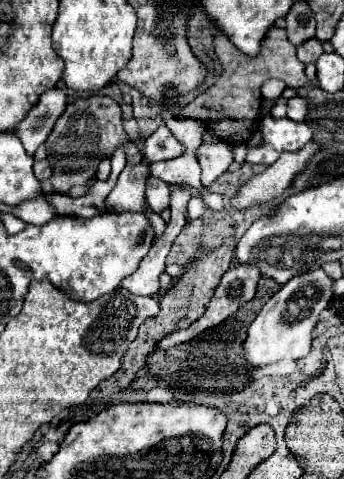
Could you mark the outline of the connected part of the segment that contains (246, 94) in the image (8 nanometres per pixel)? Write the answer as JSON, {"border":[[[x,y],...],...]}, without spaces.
{"border":[[[272,26],[268,30],[268,34],[264,36],[264,42],[260,46],[260,54],[248,58],[246,54],[240,54],[240,50],[236,50],[236,46],[232,46],[232,40],[228,40],[228,36],[216,28],[214,32],[214,50],[218,60],[222,62],[222,78],[204,90],[204,94],[196,96],[196,100],[188,106],[184,106],[176,116],[178,118],[196,118],[202,122],[210,122],[210,120],[258,120],[260,118],[260,104],[262,104],[262,96],[260,96],[260,86],[270,80],[270,78],[280,78],[286,82],[286,86],[294,86],[300,88],[306,84],[306,76],[304,76],[304,64],[296,58],[296,46],[292,46],[292,42],[286,38],[286,32]]]}

